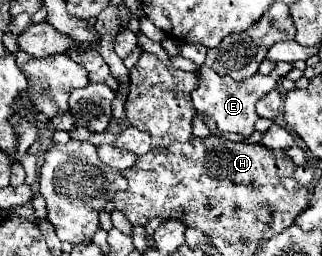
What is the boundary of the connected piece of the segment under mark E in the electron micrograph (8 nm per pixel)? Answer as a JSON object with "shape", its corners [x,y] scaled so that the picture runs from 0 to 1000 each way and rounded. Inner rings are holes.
{"shape":[[[860,246],[860,262],[835,285],[835,293],[811,293],[792,285],[786,301],[761,309],[755,324],[724,316],[717,301],[686,301],[674,285],[661,285],[661,270],[637,270],[637,254],[624,254],[624,277],[612,285],[618,301],[618,340],[599,355],[599,410],[618,418],[618,441],[661,457],[680,488],[686,512],[699,520],[736,520],[755,527],[761,543],[786,527],[786,480],[804,465],[804,449],[792,441],[792,402],[823,379],[842,348],[854,348],[854,332],[866,324],[866,309],[891,301],[904,277],[904,246]]]}

